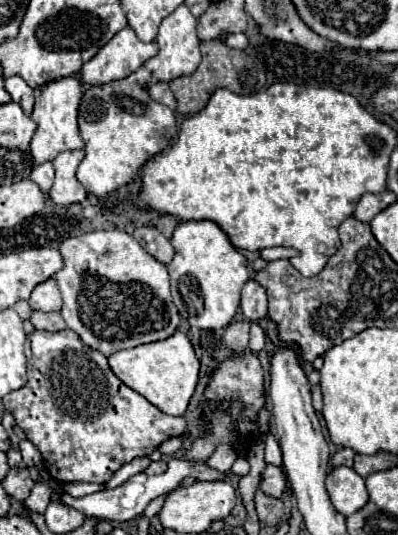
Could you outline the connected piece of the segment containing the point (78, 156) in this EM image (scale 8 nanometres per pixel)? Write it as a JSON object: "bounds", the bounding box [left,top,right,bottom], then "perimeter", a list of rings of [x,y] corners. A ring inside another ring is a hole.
{"bounds":[49,151,87,205],"perimeter":[[[63,151],[51,161],[55,167],[55,183],[49,191],[49,197],[57,205],[79,203],[87,197],[85,187],[75,177],[75,171],[83,157],[85,157],[83,151]]]}

